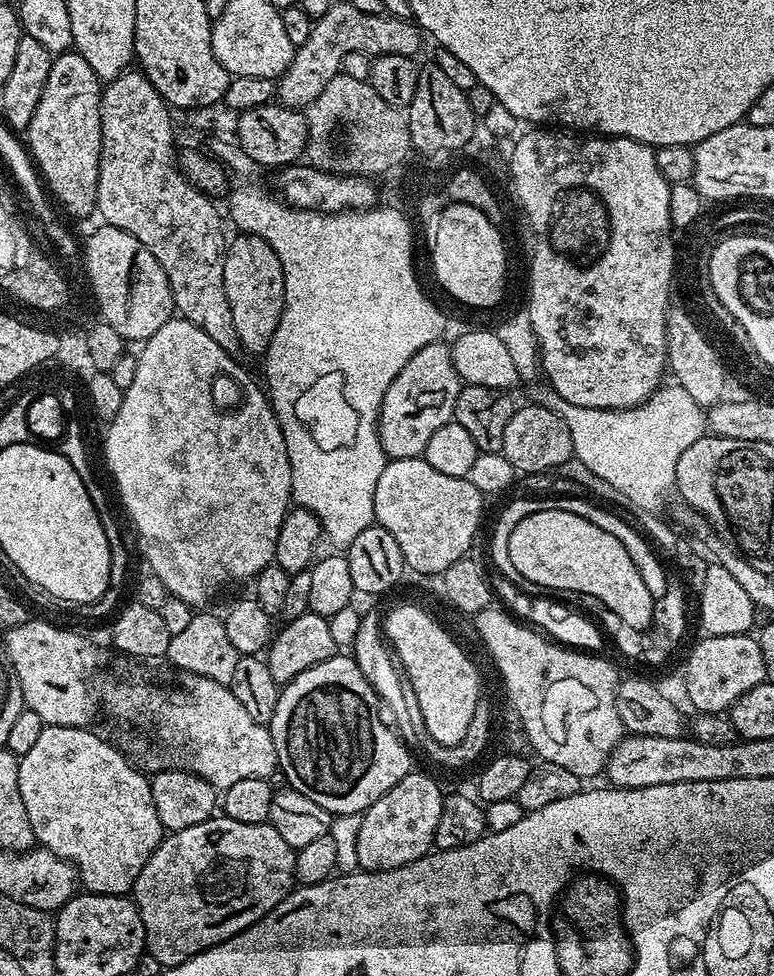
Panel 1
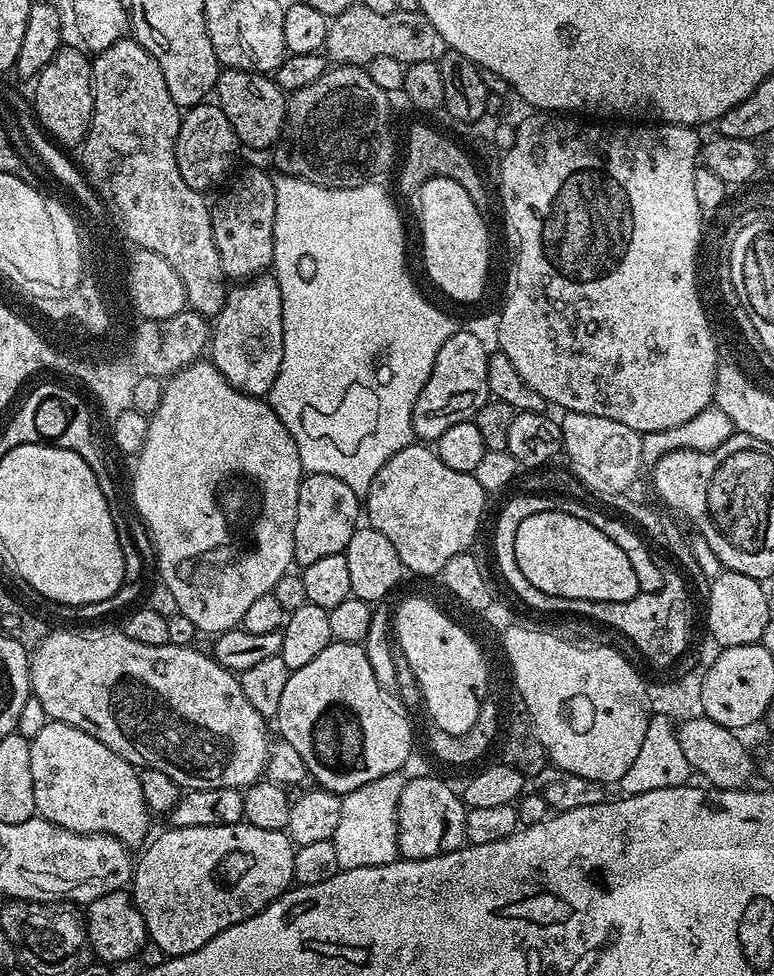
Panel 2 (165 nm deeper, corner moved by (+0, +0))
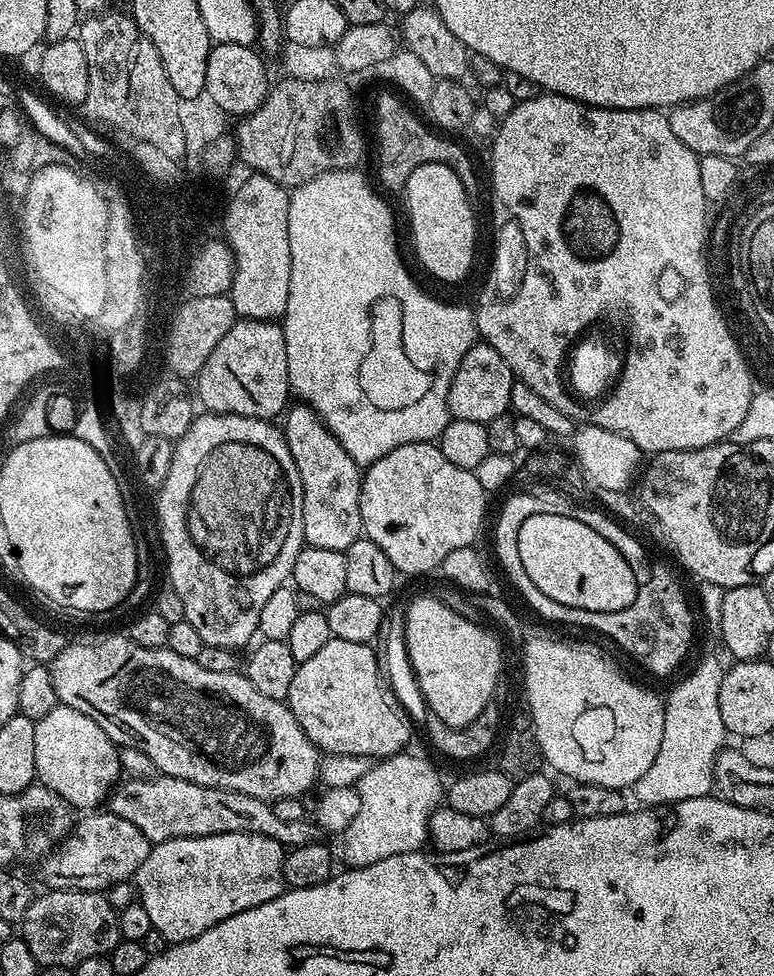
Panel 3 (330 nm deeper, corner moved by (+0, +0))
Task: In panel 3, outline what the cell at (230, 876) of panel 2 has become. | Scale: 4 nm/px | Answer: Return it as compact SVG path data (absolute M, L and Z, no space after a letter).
M245 832L217 836L183 836L153 844L149 847L146 862L142 862L134 877L136 892L140 895L137 896L138 902L146 906L152 928L162 933L169 945L193 940L198 938L198 934L206 934L210 926L218 926L218 922L226 922L226 918L242 914L242 910L257 908L278 898L286 890L285 851L284 845L274 842L274 838Z

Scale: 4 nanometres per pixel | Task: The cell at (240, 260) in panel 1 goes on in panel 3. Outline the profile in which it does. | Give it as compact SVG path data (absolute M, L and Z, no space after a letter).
M237 319L236 324L230 326L230 330L226 330L226 338L222 338L222 342L218 342L218 346L214 346L214 354L210 354L210 358L206 358L202 370L195 377L194 392L199 403L205 404L203 407L207 411L258 418L269 422L275 421L277 419L275 416L279 417L290 404L286 338L283 327L271 320Z

